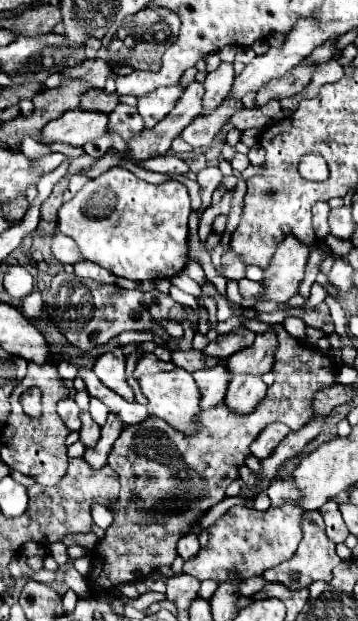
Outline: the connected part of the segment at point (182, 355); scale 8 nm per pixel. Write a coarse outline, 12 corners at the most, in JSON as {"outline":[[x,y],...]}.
{"outline":[[172,351],[172,361],[190,373],[218,359],[202,351]]}

